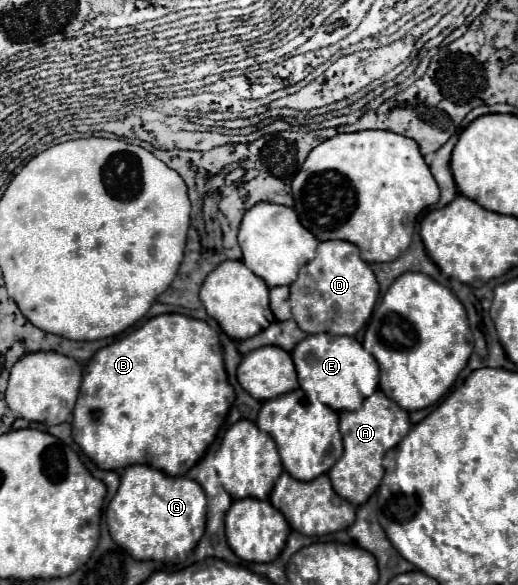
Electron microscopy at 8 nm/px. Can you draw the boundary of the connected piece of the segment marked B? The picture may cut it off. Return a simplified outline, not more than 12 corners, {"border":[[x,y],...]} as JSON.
{"border":[[157,315],[85,365],[71,437],[177,477],[233,403],[217,331]]}

